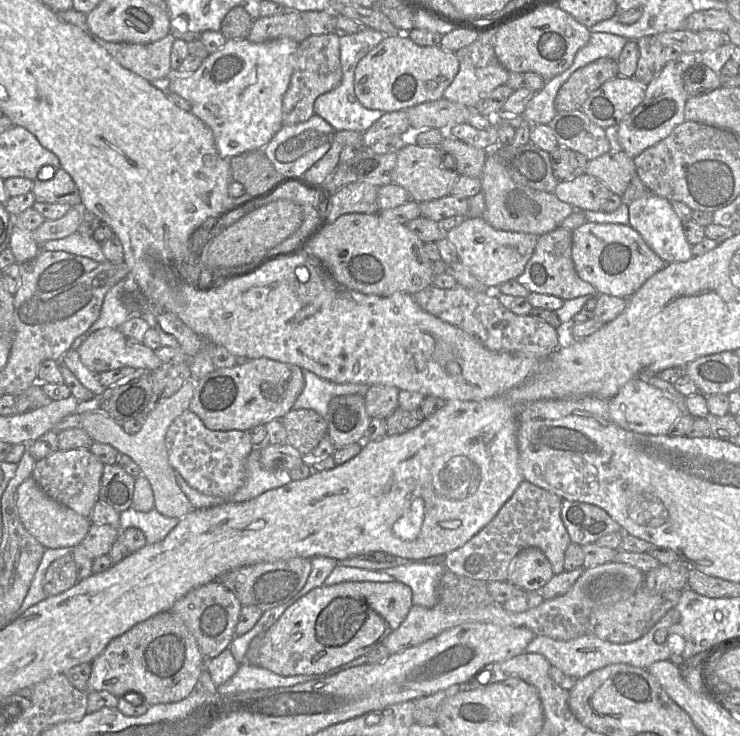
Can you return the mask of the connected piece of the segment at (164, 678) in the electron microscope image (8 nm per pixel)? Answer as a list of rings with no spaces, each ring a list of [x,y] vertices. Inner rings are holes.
[[[167,611],[135,625],[129,631],[113,639],[91,665],[92,670],[88,679],[89,692],[107,691],[118,698],[137,694],[135,697],[143,700],[149,706],[153,706],[179,702],[191,695],[206,666],[206,659],[184,623]]]

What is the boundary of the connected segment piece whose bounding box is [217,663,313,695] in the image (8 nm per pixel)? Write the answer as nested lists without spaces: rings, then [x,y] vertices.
[[[243,663],[240,664],[237,672],[230,680],[217,687],[217,692],[222,695],[231,695],[242,692],[291,687],[312,680],[313,678],[306,679],[306,675],[283,677],[270,670]]]

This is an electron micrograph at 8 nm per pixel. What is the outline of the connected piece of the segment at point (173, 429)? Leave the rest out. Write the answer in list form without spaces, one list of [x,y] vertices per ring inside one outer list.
[[[189,409],[170,424],[165,436],[165,446],[170,465],[191,488],[219,497],[230,497],[244,484],[246,460],[254,449],[246,431],[210,430]]]

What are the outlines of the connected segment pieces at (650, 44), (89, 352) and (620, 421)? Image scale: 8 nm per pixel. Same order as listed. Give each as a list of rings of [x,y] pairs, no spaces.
[[[656,35],[643,36],[637,41],[639,59],[634,78],[647,85],[658,76],[666,65],[663,56],[664,46],[658,41]]]
[[[117,328],[94,332],[77,352],[81,362],[98,374],[122,367],[156,370],[163,365],[152,349],[127,338]]]
[[[632,379],[623,385],[609,400],[608,411],[611,420],[619,427],[649,435],[668,435],[670,426],[683,415],[668,397],[645,379]]]

